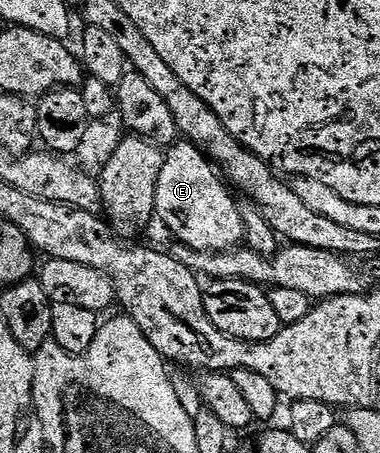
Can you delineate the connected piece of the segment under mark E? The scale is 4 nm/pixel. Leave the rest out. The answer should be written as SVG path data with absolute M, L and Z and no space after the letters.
M181 140L167 150L162 163L162 175L158 175L158 199L156 200L156 217L178 240L189 245L196 253L226 253L245 240L244 225L240 208L232 199L229 186L222 180L211 161L201 153L191 141Z

